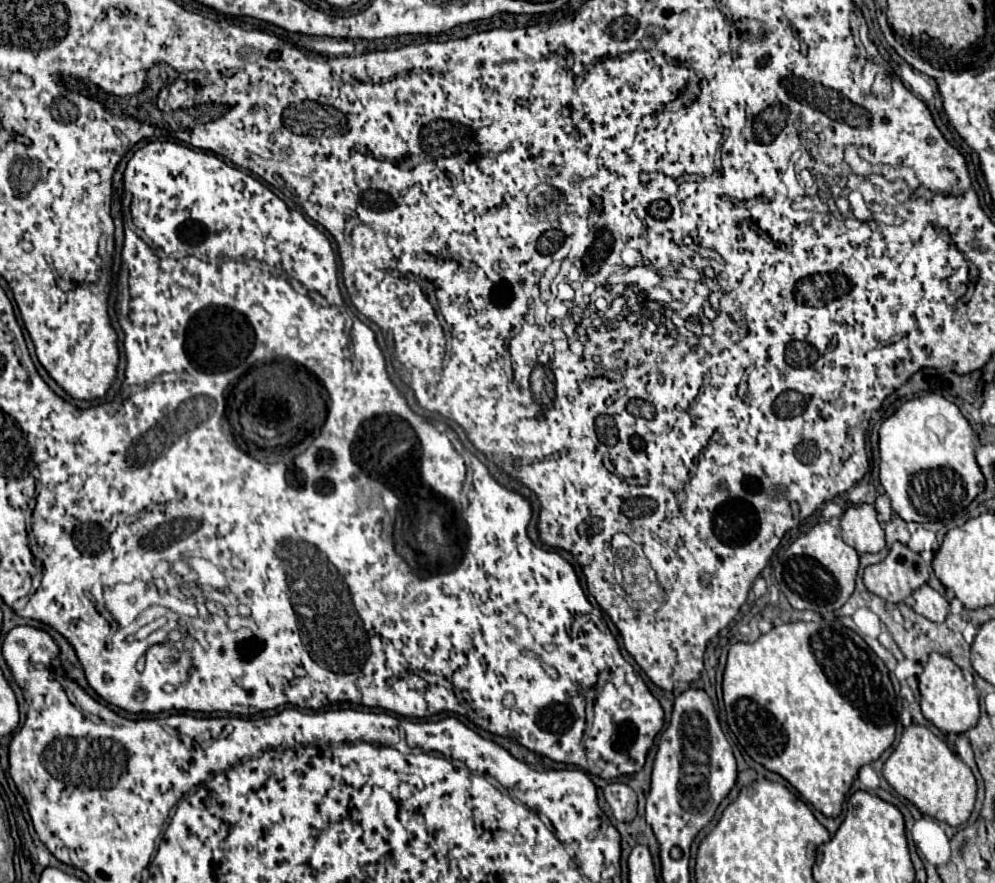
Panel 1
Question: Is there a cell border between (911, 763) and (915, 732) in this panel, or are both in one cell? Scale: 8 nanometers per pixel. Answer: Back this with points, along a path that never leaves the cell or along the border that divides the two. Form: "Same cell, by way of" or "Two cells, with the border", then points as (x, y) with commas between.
Same cell, by way of (914, 748)

